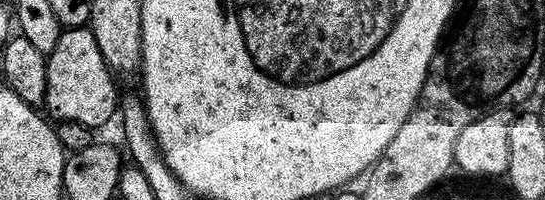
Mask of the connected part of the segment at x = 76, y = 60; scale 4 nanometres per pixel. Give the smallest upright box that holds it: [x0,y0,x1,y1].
[44,26,119,128]

